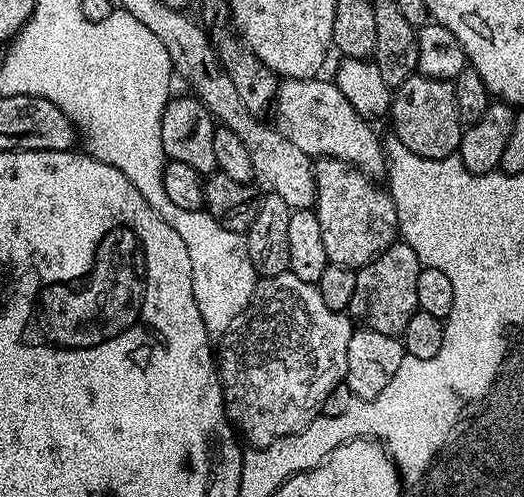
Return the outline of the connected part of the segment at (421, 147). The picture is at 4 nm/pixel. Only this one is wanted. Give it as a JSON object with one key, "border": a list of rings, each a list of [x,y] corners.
{"border":[[[419,74],[406,78],[406,82],[402,82],[391,93],[391,118],[398,143],[406,146],[406,150],[414,150],[414,154],[422,158],[441,160],[459,149],[462,121],[458,114],[458,98],[453,81]]]}

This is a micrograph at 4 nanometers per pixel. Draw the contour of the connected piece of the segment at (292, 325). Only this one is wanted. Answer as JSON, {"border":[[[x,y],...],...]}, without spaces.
{"border":[[[290,271],[257,279],[252,301],[218,344],[224,410],[251,447],[265,448],[273,444],[277,436],[295,436],[316,419],[330,390],[344,382],[346,350],[350,350],[353,331],[353,321],[344,312],[330,310],[330,306],[322,302],[317,285],[302,282],[302,278]]]}

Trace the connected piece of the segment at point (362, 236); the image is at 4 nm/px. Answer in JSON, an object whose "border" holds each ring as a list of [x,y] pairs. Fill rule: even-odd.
{"border":[[[320,158],[315,161],[314,164],[316,170],[316,203],[314,205],[314,211],[318,218],[318,226],[322,226],[322,242],[326,246],[326,254],[328,255],[328,263],[341,264],[347,268],[358,270],[363,264],[369,264],[374,258],[378,258],[382,254],[382,250],[389,248],[391,244],[397,243],[398,229],[400,223],[398,222],[398,214],[396,213],[396,207],[392,201],[391,195],[383,187],[380,188],[376,185],[377,181],[373,177],[368,176],[364,172],[360,172],[353,164],[347,164],[341,160],[330,160],[327,158]]]}

